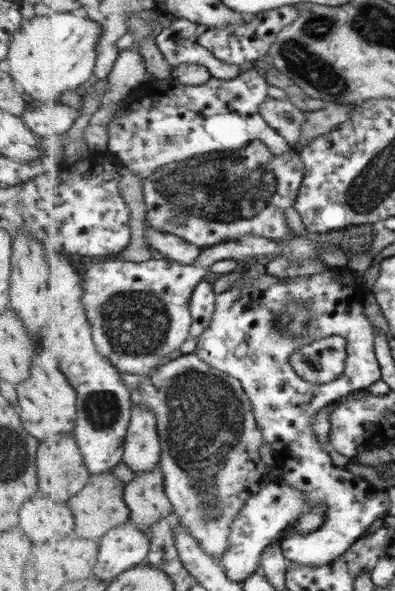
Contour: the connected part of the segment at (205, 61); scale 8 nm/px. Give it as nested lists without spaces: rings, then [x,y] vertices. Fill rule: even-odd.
[[[175,18],[156,37],[161,52],[174,67],[181,64],[201,64],[211,76],[221,80],[233,80],[241,72],[238,64],[217,58],[212,50],[198,42],[199,27],[185,18]]]

